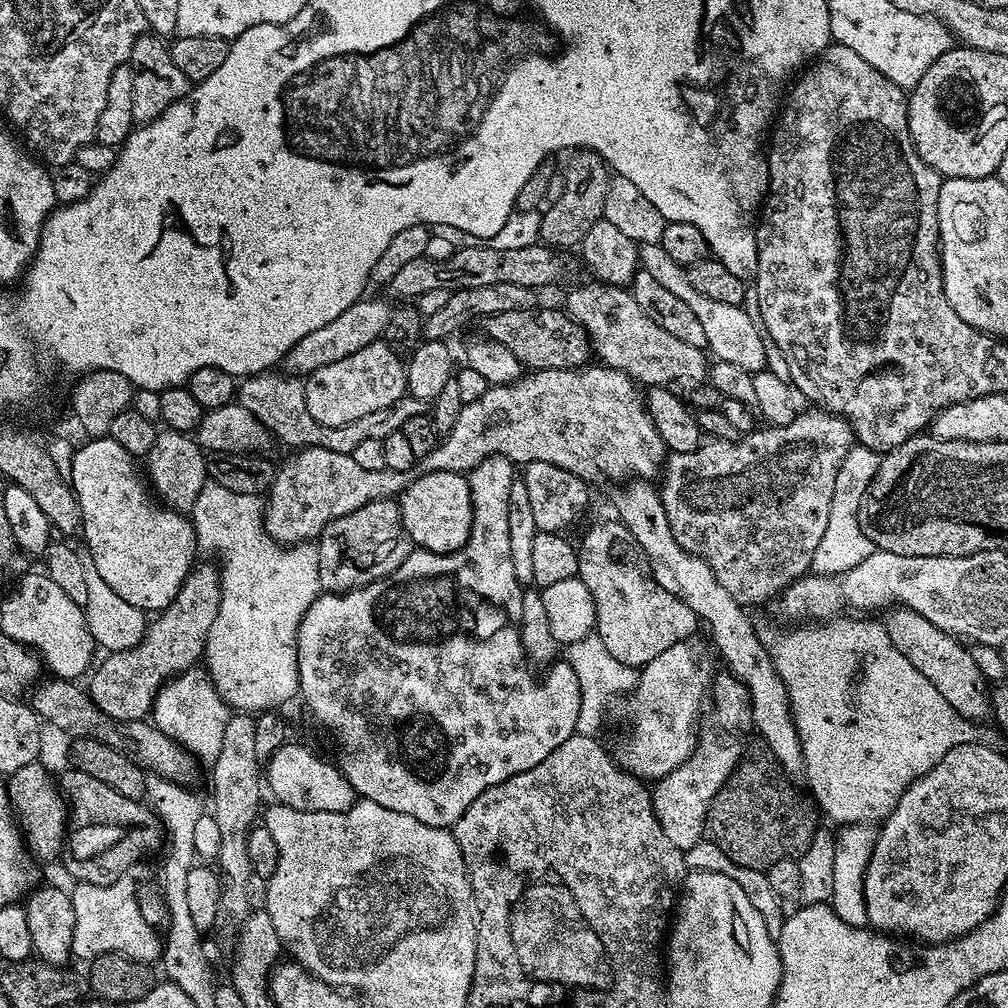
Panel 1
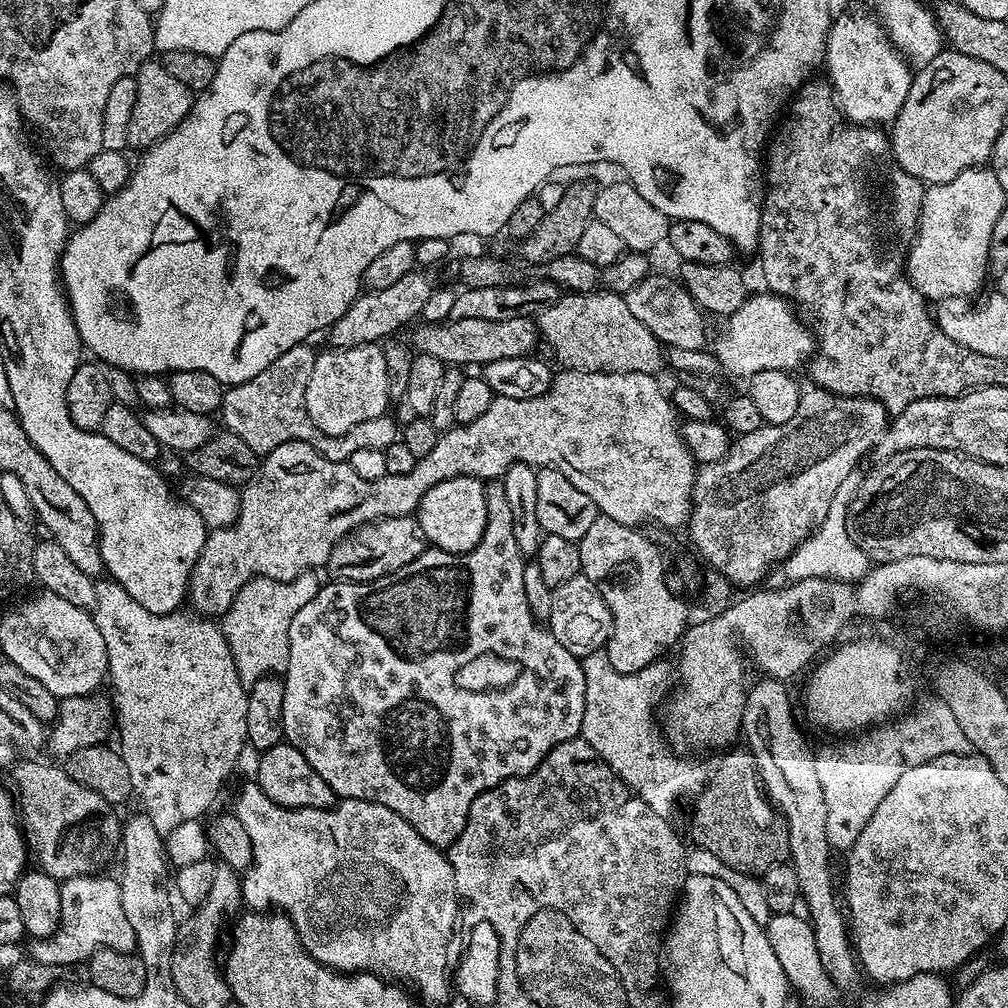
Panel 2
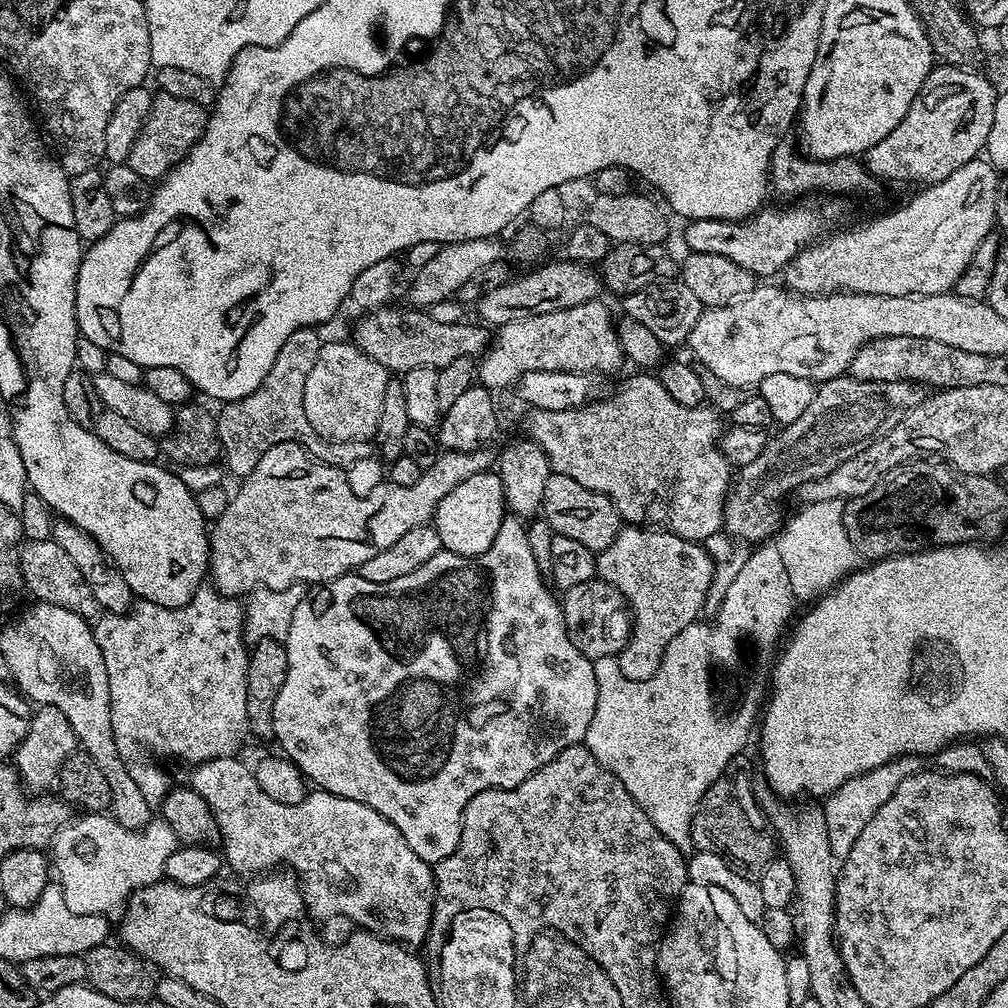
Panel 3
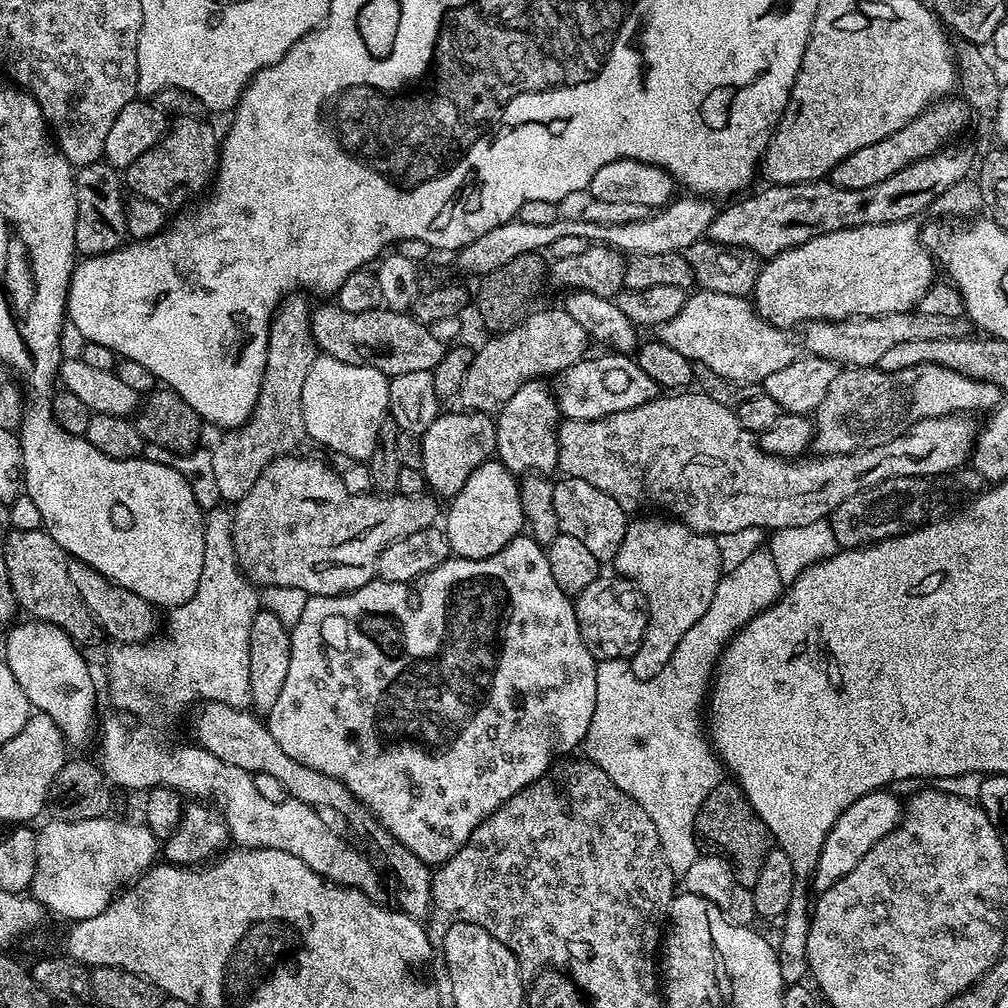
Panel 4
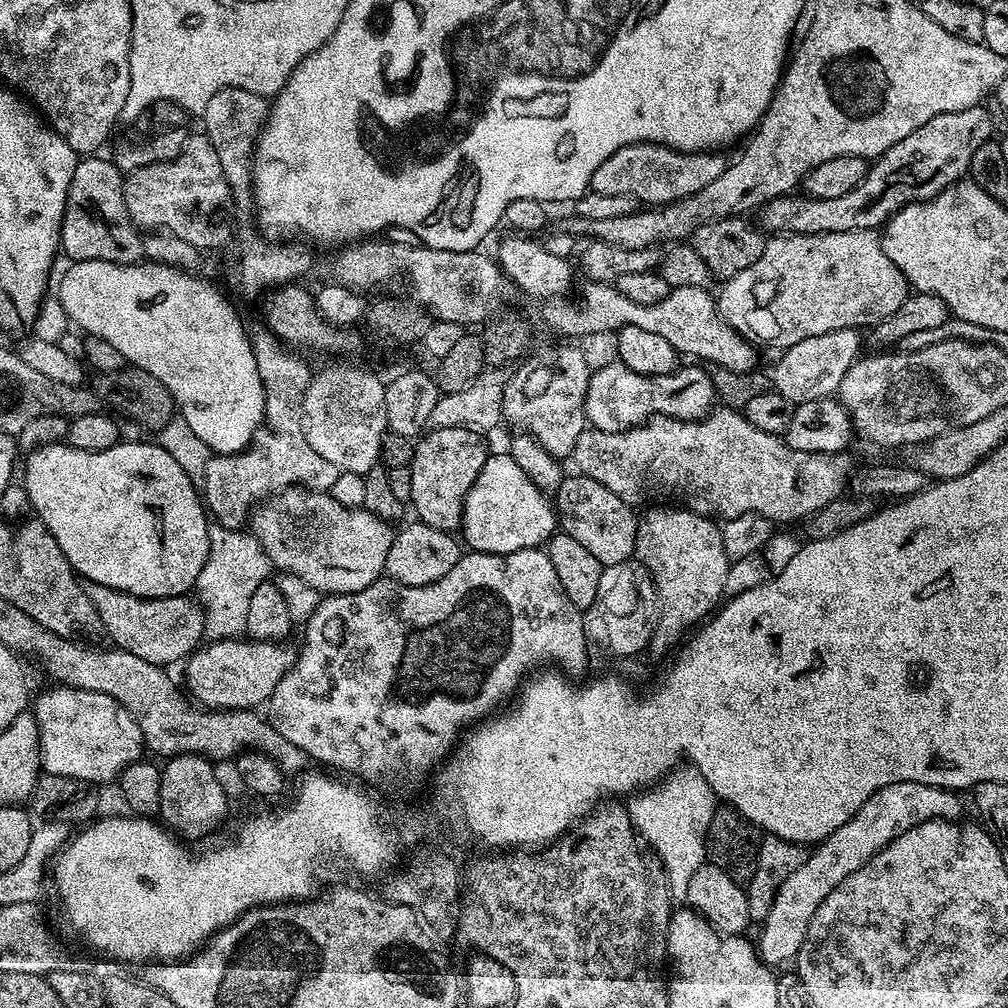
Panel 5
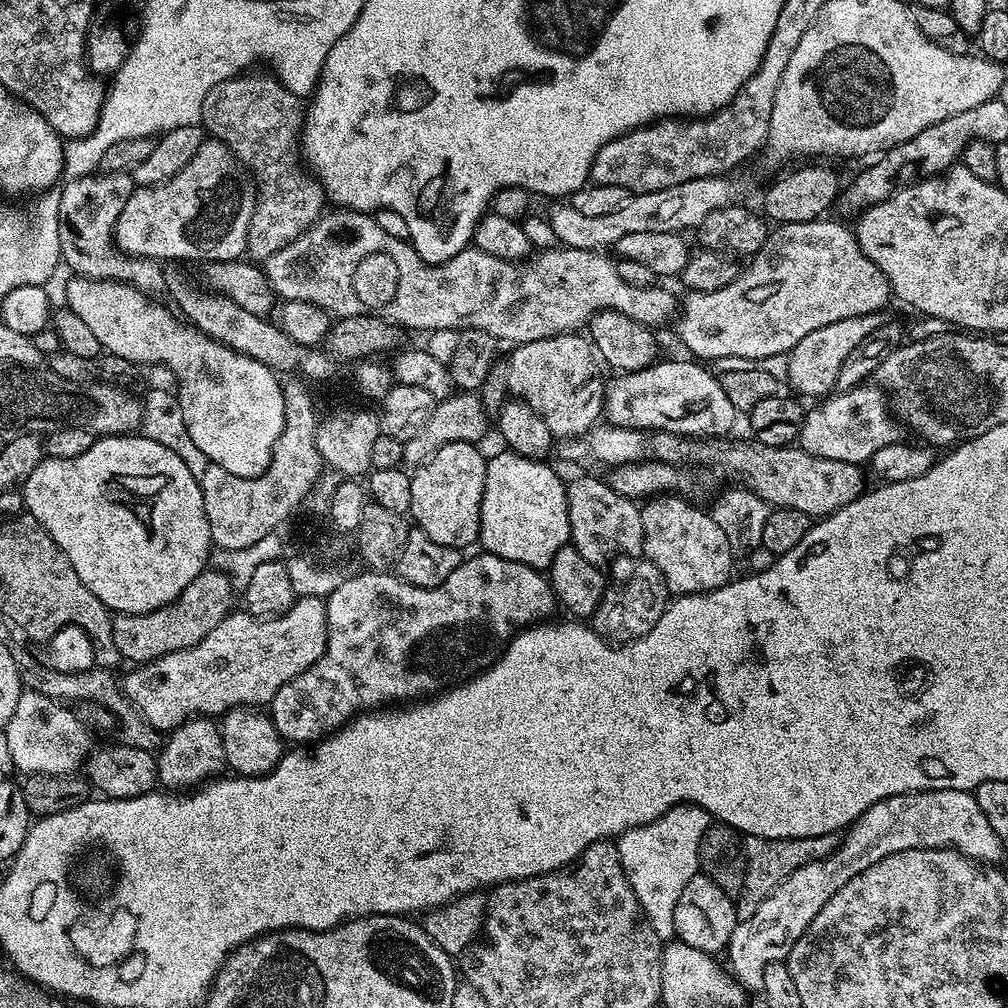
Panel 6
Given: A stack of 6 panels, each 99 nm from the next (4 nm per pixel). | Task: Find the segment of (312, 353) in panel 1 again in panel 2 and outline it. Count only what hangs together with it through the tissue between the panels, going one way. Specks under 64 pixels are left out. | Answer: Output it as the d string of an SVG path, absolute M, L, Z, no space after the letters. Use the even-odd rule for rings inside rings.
M417 266L410 274L405 274L399 282L391 284L387 290L365 291L357 296L356 301L346 310L346 314L342 314L342 318L338 318L338 322L332 324L331 347L353 348L363 344L380 344L395 337L399 333L396 332L399 328L407 329L420 316L422 306L426 306L430 294L434 294L438 287L434 273L435 271Z

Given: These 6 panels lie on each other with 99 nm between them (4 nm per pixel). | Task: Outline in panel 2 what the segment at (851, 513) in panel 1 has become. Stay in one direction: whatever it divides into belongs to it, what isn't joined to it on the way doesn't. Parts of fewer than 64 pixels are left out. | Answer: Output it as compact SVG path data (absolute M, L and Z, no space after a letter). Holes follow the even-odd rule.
M852 478L839 487L830 504L830 511L819 528L803 540L785 560L784 570L791 581L795 582L806 578L830 578L851 583L858 582L868 571L870 567L868 556L859 551L853 540L849 538L849 531L846 530L849 506L856 494L857 487L857 481Z

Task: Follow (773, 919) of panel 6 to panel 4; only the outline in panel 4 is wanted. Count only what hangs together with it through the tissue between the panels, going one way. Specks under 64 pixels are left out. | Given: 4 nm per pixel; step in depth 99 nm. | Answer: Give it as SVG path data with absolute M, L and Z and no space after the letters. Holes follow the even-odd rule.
M881 790L871 792L858 802L854 802L834 822L834 826L828 831L826 842L822 846L822 854L818 858L816 875L812 877L810 884L813 889L823 890L834 886L838 878L850 874L858 862L862 862L862 854L874 847L886 834L890 834L900 824L902 819L902 800L895 796L895 791Z

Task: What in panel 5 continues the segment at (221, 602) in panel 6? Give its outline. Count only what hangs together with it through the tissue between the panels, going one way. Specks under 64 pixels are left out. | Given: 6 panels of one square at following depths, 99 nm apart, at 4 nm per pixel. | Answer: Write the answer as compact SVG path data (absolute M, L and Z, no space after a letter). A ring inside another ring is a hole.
M93 583L87 585L86 591L94 610L98 614L98 618L102 618L102 626L106 626L109 641L115 647L126 650L146 662L169 666L168 664L176 664L181 659L181 663L200 648L202 641L205 639L204 609L199 599L193 598L191 595L167 596L166 598L151 600L145 596L131 596L128 592L119 592L110 586Z

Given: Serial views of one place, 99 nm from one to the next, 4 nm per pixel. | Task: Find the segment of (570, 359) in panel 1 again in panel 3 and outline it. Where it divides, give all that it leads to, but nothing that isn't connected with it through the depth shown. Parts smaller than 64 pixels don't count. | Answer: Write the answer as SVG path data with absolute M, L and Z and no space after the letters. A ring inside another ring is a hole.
M392 307L377 308L361 315L364 317L357 322L356 329L352 332L353 337L351 336L356 347L361 348L367 356L372 356L374 362L378 362L388 369L389 373L403 374L409 372L412 368L434 368L439 370L450 366L450 362L454 362L458 358L480 358L483 357L490 343L489 329L479 323L476 323L477 325L468 324L469 322L443 324L442 322L434 322L434 318L427 311L411 310L412 312L407 312L404 308Z

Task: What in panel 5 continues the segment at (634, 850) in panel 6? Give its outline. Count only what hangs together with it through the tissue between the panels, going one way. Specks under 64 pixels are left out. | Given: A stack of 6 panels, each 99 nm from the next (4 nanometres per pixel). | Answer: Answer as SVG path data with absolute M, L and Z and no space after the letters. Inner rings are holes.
M680 766L651 788L633 795L631 800L627 810L632 824L639 839L656 851L655 859L662 865L669 893L673 897L687 897L694 870L706 863L704 847L708 841L708 827L718 807L714 790L695 768Z

